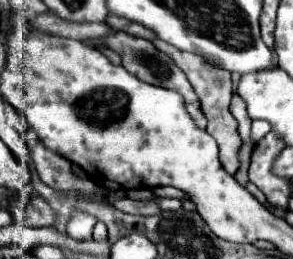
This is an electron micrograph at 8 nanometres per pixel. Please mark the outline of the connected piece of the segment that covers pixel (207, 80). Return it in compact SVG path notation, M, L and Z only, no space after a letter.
M153 40L153 46L157 50L161 50L163 54L167 54L183 72L185 76L189 78L193 90L197 92L197 98L201 102L201 110L207 118L207 132L217 140L219 144L219 160L225 168L225 172L229 172L231 176L237 174L239 170L239 148L241 148L241 138L237 134L237 120L233 118L233 114L229 112L229 102L231 102L231 96L233 96L233 88L231 88L231 74L225 70L225 68L219 68L219 66L213 66L209 64L207 60L203 60L199 54L193 54L193 52L181 52L177 48L173 48L171 44L165 44L163 40Z

